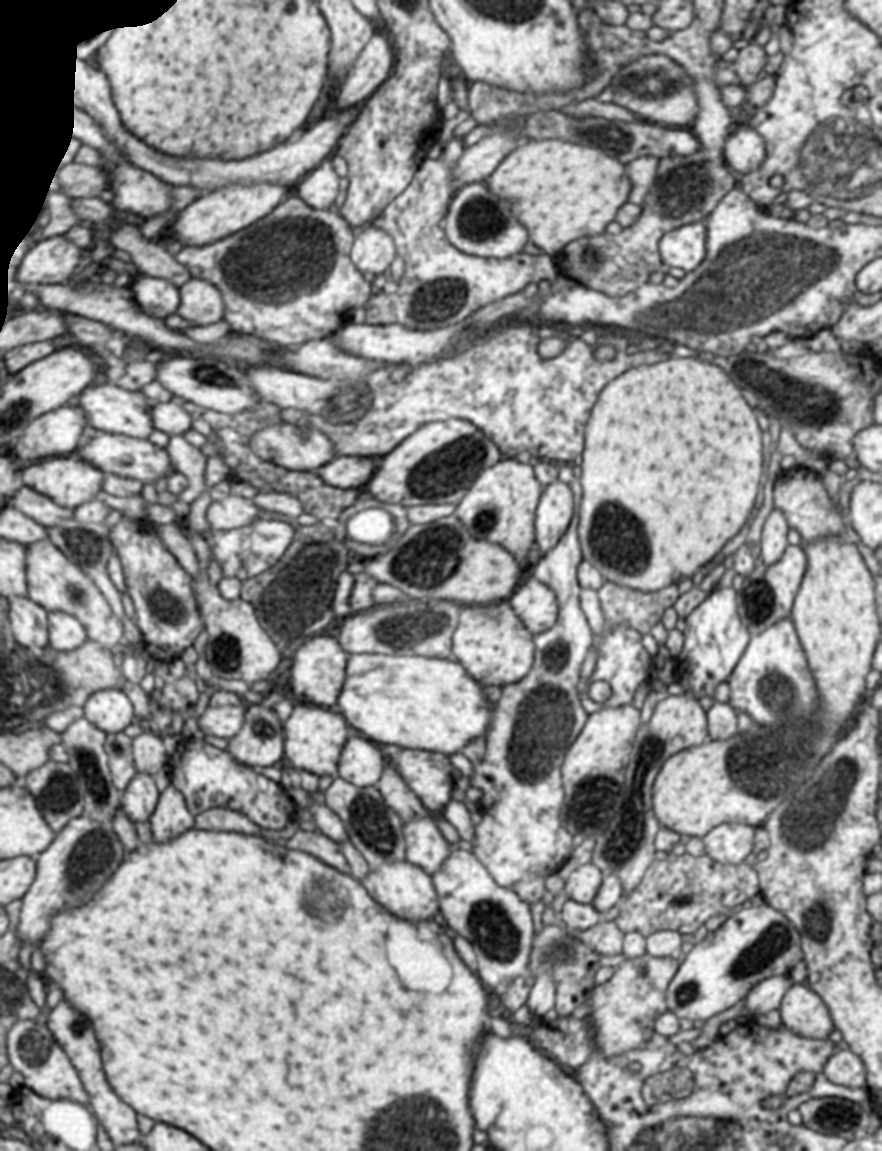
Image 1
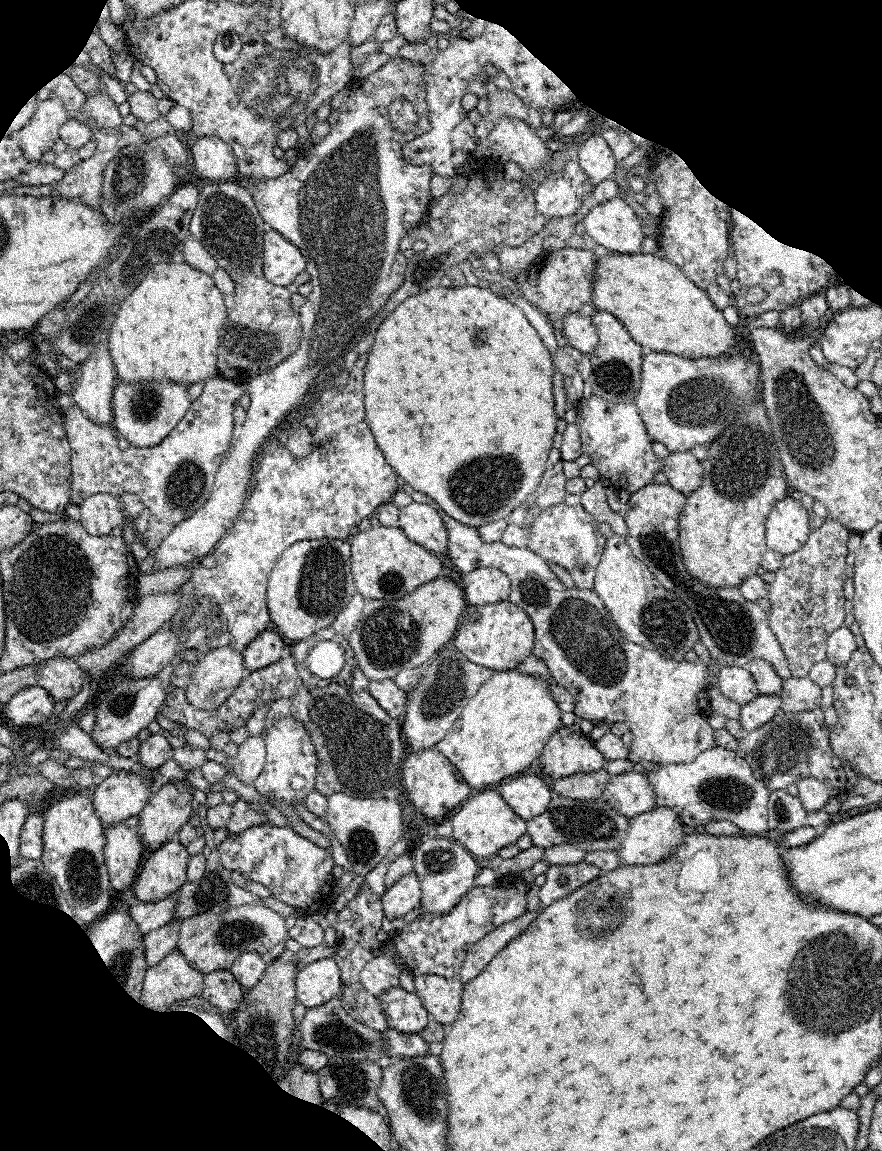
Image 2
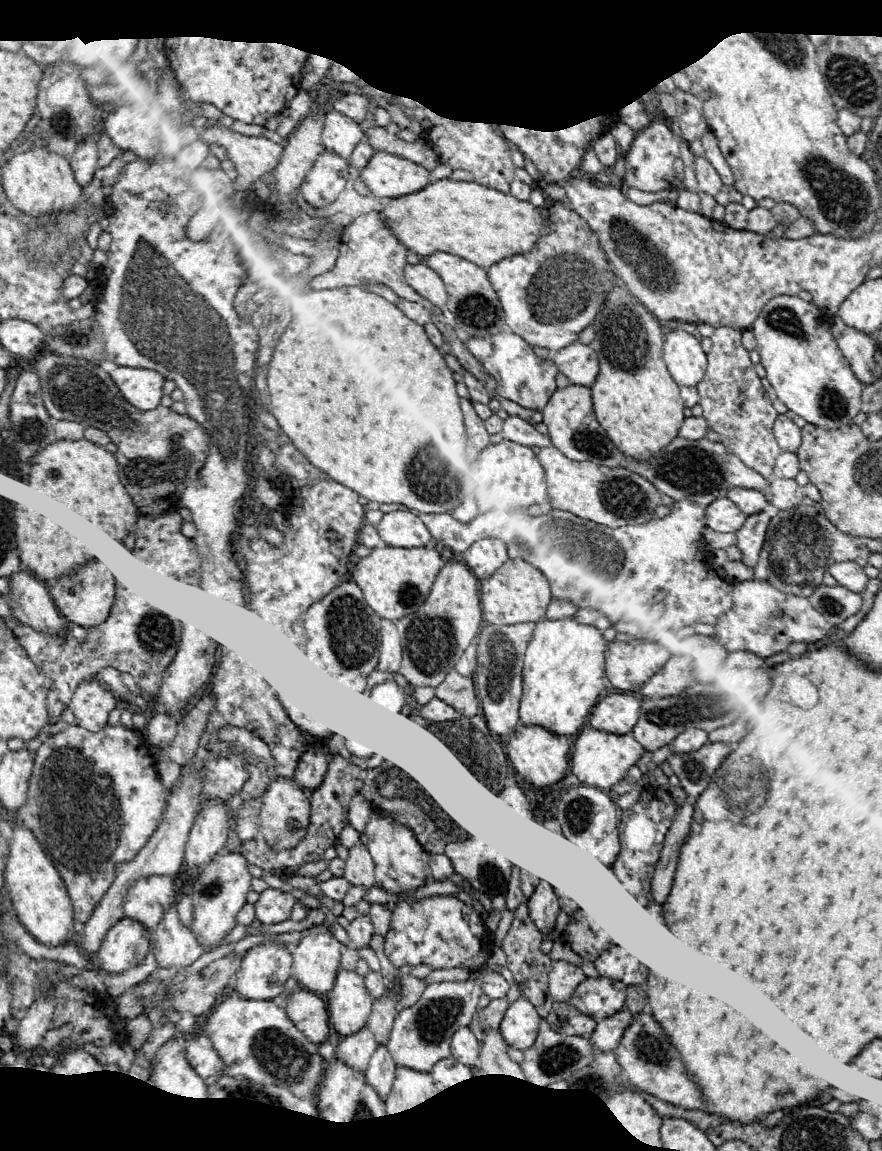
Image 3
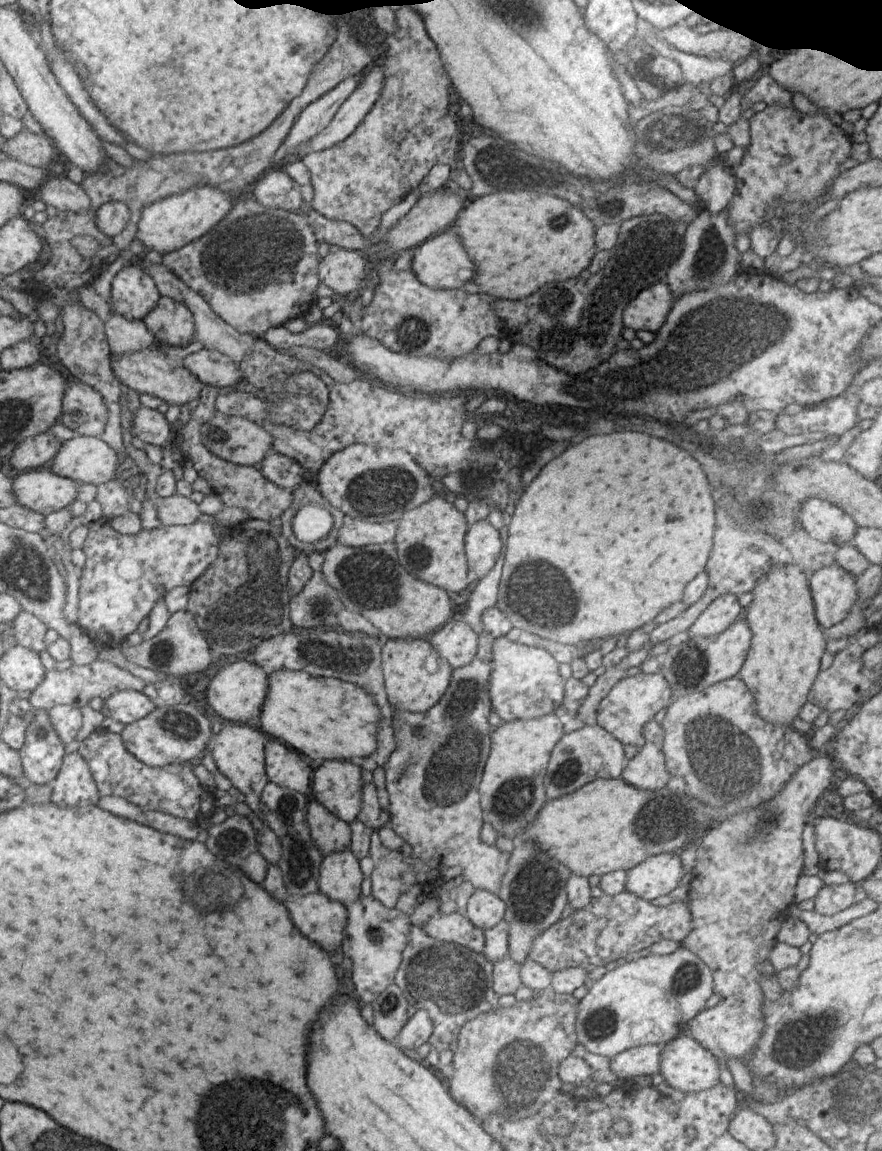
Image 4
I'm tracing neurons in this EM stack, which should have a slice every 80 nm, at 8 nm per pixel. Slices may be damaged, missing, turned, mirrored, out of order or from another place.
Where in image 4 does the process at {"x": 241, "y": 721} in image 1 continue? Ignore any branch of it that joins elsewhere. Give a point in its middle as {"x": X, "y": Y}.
{"x": 126, "y": 707}

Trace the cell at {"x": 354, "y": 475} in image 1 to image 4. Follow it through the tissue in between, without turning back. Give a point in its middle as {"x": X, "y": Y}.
{"x": 281, "y": 470}

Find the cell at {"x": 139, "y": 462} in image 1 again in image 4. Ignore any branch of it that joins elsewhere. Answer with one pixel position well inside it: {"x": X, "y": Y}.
{"x": 86, "y": 459}

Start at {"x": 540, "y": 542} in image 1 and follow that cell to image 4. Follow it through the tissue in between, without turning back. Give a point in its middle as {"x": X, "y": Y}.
{"x": 484, "y": 548}

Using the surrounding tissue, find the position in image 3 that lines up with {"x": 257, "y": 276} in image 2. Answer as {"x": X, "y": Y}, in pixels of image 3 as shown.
{"x": 127, "y": 412}

